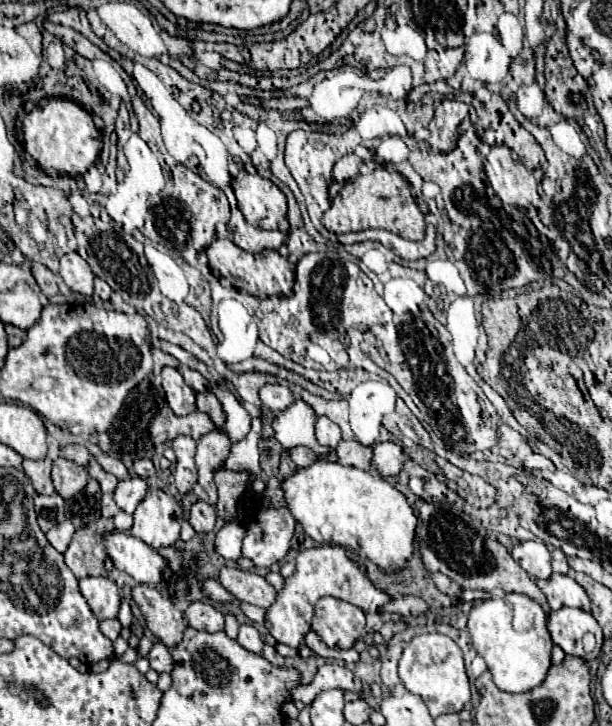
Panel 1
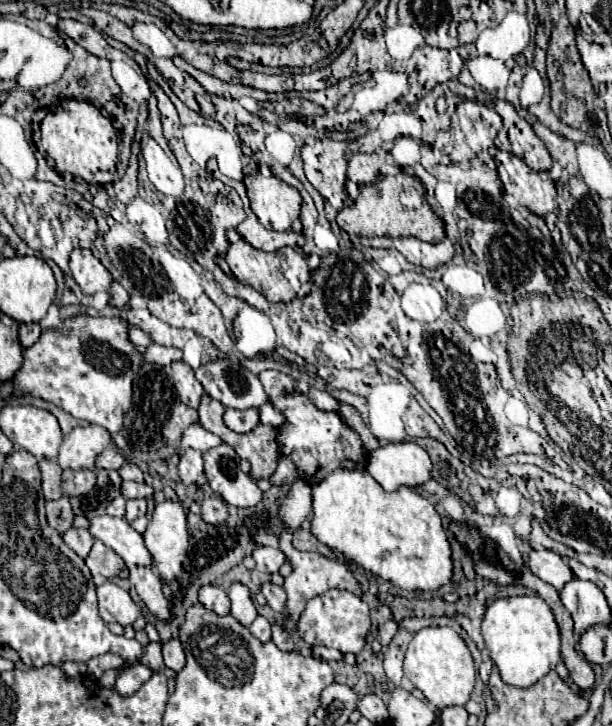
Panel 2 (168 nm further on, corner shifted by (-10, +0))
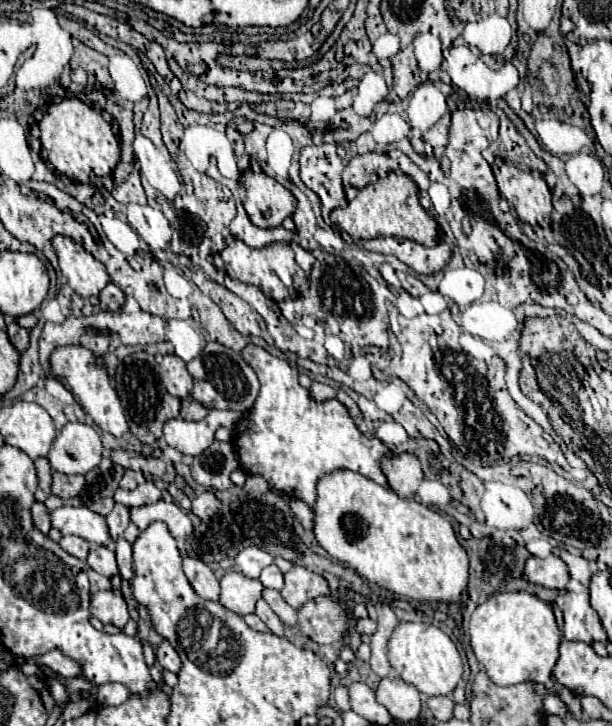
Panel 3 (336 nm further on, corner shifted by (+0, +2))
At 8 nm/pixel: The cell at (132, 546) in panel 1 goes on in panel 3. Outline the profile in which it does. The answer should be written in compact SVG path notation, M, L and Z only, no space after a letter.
M58 507L50 511L50 523L62 535L78 535L96 545L110 545L106 519L88 507Z

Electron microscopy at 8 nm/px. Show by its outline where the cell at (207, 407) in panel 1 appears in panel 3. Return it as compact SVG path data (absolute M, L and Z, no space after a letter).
M186 397L182 401L182 407L180 407L180 419L186 419L186 421L200 421L208 415L208 409L204 409L200 403L196 403L192 397Z

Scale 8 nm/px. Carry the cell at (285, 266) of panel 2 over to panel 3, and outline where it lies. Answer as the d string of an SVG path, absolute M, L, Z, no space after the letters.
M234 239L230 245L226 245L226 249L220 255L222 255L222 259L226 263L226 271L232 279L260 287L262 293L272 297L274 301L296 297L298 295L296 281L302 284L308 279L308 274L297 265L294 252L287 243L274 242L268 247L254 249L254 247L248 247L244 241Z

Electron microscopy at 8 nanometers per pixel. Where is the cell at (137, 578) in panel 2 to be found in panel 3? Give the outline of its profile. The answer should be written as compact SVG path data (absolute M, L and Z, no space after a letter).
M120 537L116 541L116 559L118 559L118 569L120 569L120 575L122 579L132 579L134 571L132 571L132 545Z

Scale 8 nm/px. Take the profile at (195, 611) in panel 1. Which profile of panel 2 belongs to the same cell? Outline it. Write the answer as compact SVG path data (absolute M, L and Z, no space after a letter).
M206 585L200 589L198 601L208 607L208 611L214 611L216 615L228 615L230 613L230 599L224 589L218 585Z

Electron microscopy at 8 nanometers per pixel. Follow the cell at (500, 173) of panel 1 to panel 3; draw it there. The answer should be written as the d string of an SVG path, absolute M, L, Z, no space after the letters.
M494 165L494 175L500 193L516 209L518 219L528 225L538 225L552 213L550 189L540 173L520 171L512 165Z

